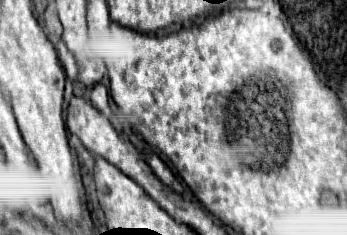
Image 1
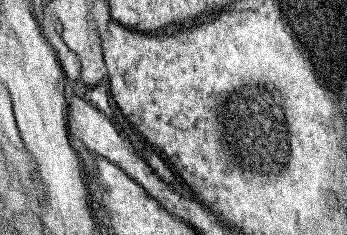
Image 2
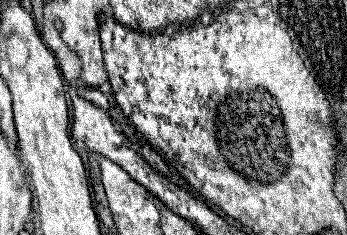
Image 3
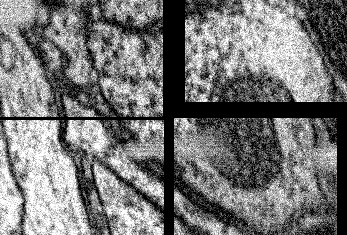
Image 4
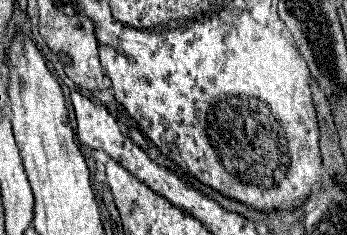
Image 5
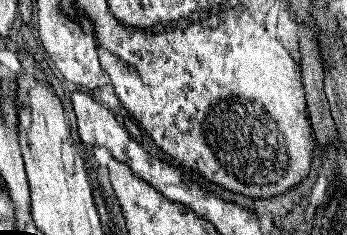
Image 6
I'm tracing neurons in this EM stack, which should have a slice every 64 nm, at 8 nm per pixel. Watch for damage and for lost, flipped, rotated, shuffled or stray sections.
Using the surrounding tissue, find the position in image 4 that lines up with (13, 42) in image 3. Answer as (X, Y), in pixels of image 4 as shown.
(2, 41)

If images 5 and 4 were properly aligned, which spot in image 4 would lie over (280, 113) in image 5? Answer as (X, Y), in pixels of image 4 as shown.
(291, 97)

